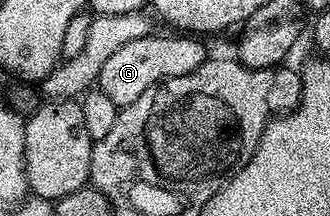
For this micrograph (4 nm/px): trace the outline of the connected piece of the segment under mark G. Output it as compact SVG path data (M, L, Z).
M153 34L146 38L138 38L134 42L126 42L122 50L117 50L114 55L106 61L106 66L102 66L100 79L98 81L99 91L114 102L117 109L128 108L146 90L150 90L156 84L163 84L165 80L190 74L204 65L209 59L210 52L204 49L203 39L192 34L172 34L176 36L159 36Z

